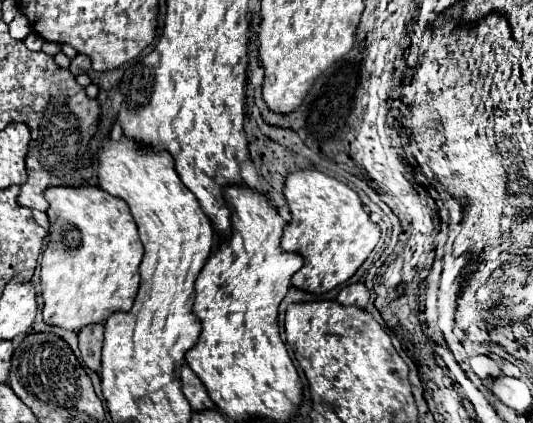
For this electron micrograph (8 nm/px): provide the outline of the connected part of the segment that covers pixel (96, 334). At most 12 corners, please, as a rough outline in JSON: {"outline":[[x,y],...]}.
{"outline":[[103,325],[79,331],[81,359],[101,367]]}

